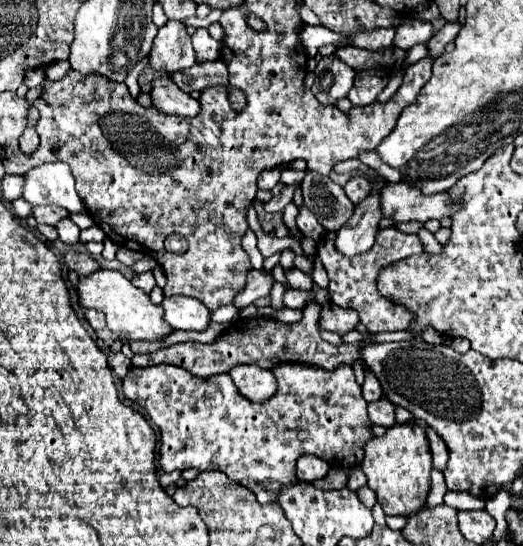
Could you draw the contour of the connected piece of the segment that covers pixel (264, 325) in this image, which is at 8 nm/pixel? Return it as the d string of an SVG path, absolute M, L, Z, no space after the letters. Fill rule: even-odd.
M312 301L310 305L306 305L302 309L302 319L296 323L282 323L274 317L254 317L254 319L246 319L246 323L240 319L234 325L230 325L230 329L226 333L222 333L214 343L204 345L204 343L196 343L196 341L188 341L188 343L176 343L172 347L159 349L147 354L134 354L131 363L134 367L146 367L148 365L170 364L178 365L198 377L212 377L218 373L228 373L234 365L240 363L254 363L262 369L272 369L276 363L310 363L310 365L318 365L324 369L334 369L342 363L352 365L354 359L360 359L358 349L366 343L354 343L354 345L330 345L320 337L320 327L318 327L318 319L320 319L320 309L322 305Z

